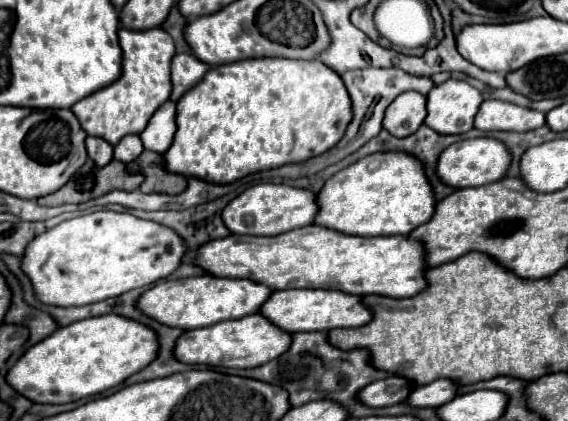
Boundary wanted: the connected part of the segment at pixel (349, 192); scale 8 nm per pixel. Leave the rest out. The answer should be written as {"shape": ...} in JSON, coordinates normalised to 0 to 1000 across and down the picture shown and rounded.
{"shape":[[[667,359],[600,401],[572,435],[572,444],[565,449],[565,511],[558,511],[558,534],[611,558],[720,558],[727,544],[734,544],[734,534],[762,515],[766,487],[769,473],[738,373],[706,359]]]}

